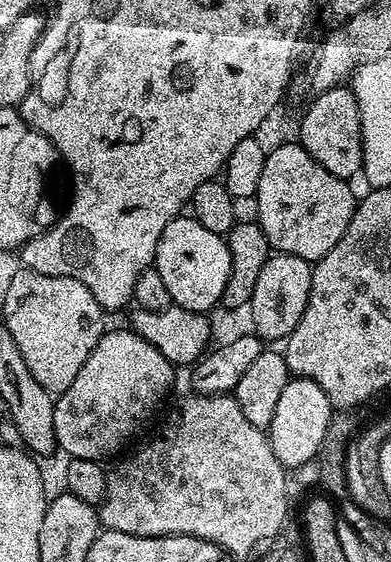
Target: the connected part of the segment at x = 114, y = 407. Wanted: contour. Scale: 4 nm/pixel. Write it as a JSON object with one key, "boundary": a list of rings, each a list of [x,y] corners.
{"boundary":[[[104,330],[93,353],[73,377],[73,385],[54,400],[53,429],[58,450],[73,459],[106,460],[106,455],[113,454],[166,397],[175,371],[173,364],[136,331]]]}

